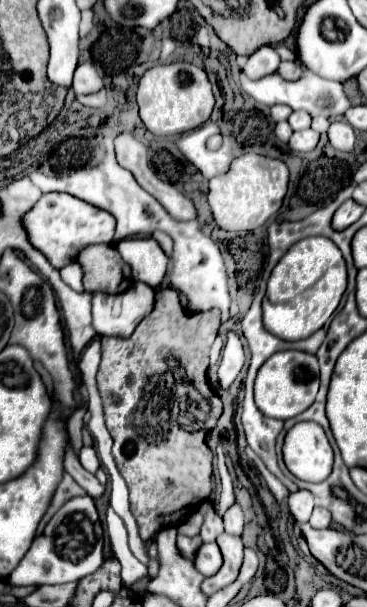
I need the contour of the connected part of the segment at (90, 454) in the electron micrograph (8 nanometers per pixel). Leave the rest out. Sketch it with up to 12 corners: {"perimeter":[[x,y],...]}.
{"perimeter":[[94,448],[80,450],[80,464],[92,474],[100,468]]}

